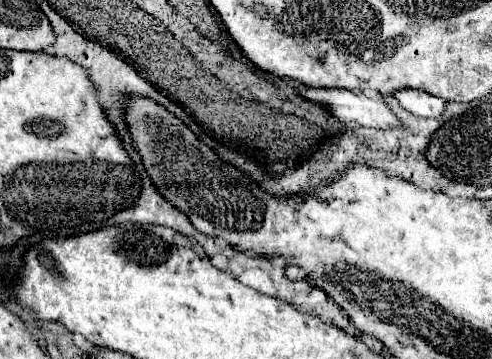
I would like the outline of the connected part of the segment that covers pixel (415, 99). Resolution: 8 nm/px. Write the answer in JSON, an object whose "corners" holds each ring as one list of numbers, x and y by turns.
{"corners":[[402,89,402,91,396,91,394,97,400,101,400,105,410,111,412,115,418,115,418,117,442,117,444,111,446,111,446,101,434,97,434,95,426,95,422,91,416,91,416,89]]}

